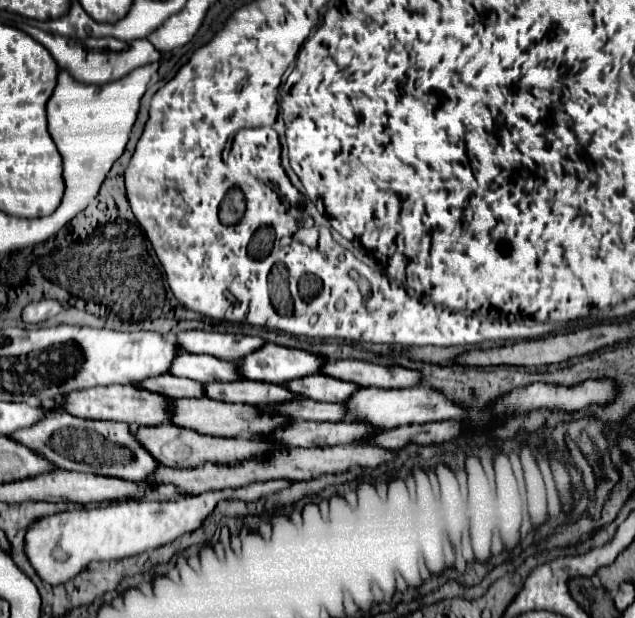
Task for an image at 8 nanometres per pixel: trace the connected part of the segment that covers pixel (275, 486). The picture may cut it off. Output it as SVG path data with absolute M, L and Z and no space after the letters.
M287 480L255 482L241 488L225 488L203 492L199 496L183 498L183 502L149 502L149 500L121 500L117 504L101 504L97 508L83 508L59 512L35 520L25 534L25 556L35 572L47 584L63 584L75 578L91 560L117 560L145 550L159 548L181 534L193 532L213 512L219 500L259 500L261 496L287 488Z

